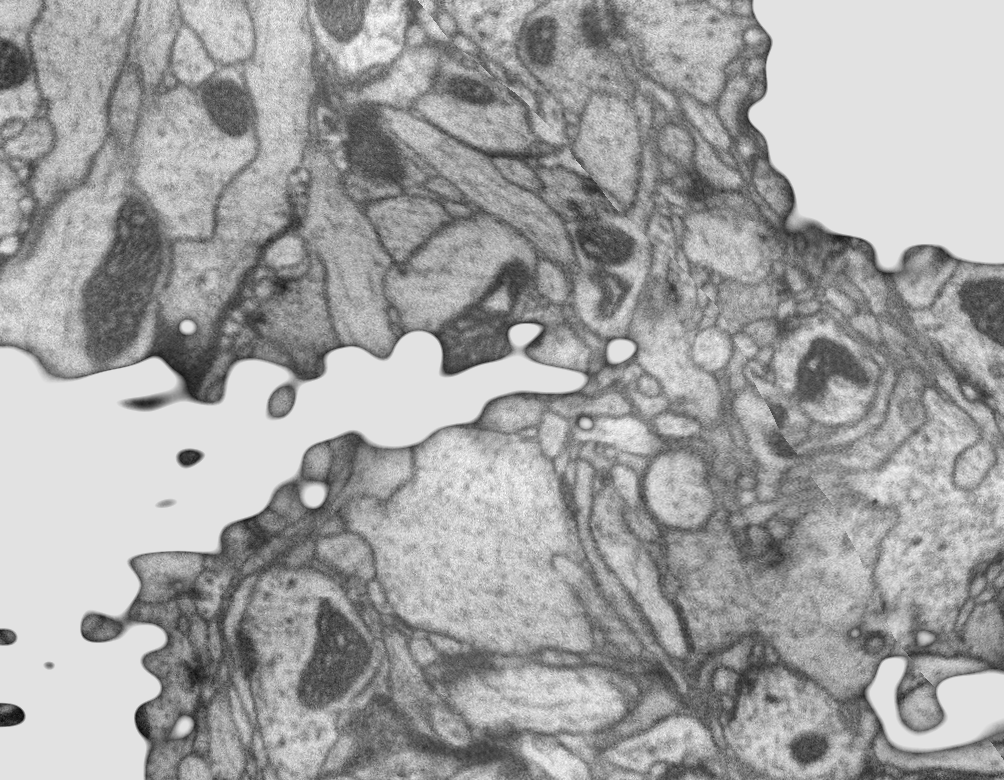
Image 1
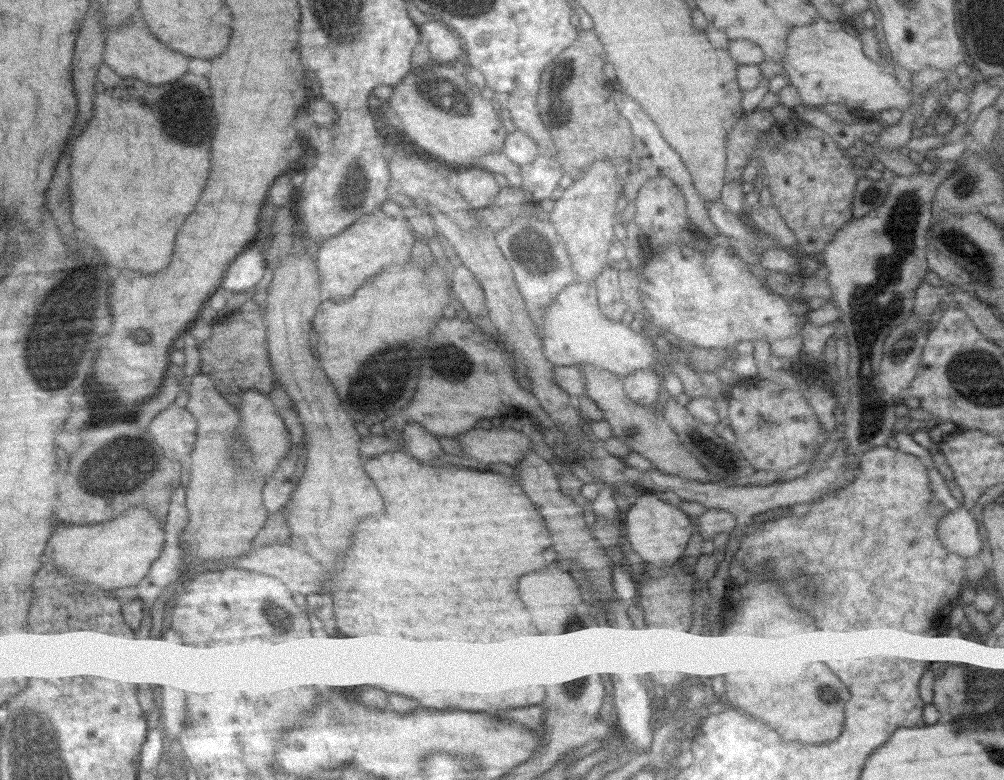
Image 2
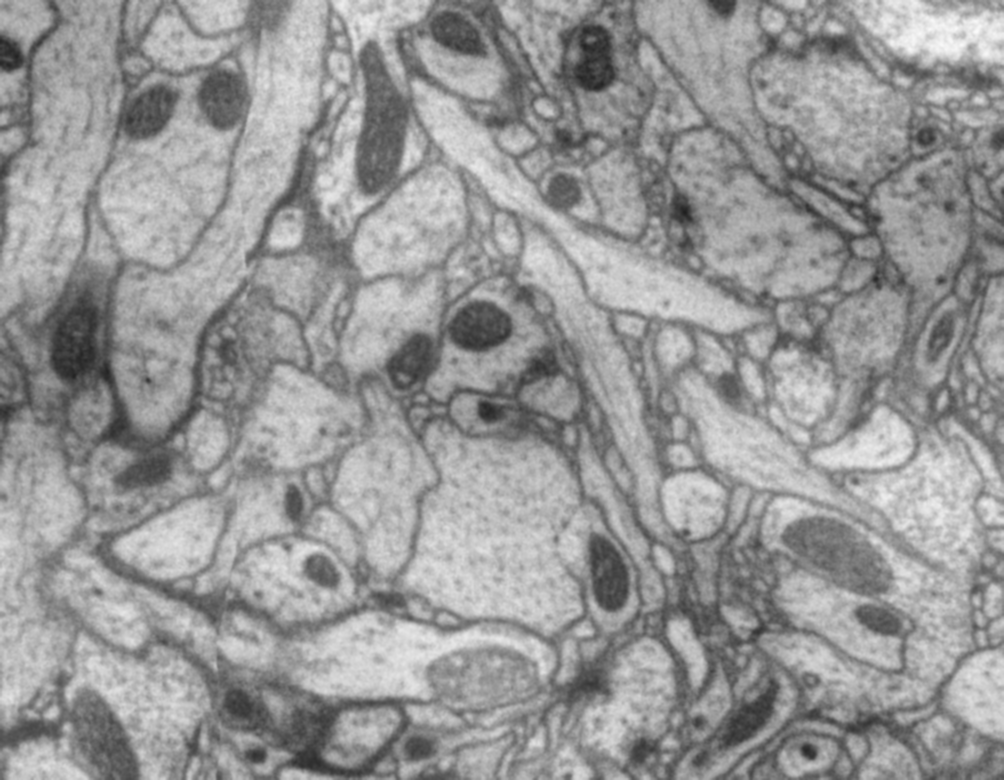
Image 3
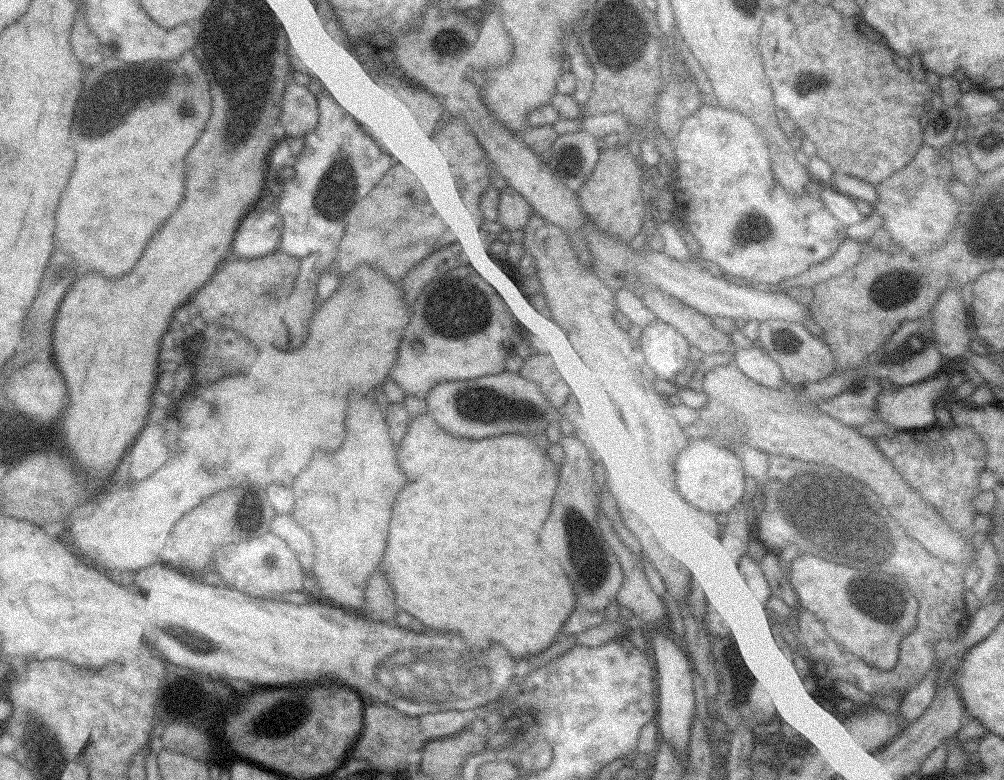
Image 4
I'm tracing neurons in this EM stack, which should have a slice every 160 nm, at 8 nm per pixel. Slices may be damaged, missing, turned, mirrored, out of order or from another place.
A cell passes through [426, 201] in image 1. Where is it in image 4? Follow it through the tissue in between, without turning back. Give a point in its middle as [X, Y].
[415, 208]

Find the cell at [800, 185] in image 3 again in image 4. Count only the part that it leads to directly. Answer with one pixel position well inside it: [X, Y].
[840, 206]

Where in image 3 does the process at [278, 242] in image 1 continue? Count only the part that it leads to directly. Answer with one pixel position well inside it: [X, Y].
[287, 228]

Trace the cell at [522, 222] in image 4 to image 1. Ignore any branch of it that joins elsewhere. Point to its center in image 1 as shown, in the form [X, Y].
[552, 284]

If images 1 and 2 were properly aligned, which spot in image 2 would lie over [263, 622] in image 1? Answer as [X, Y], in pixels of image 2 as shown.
[201, 632]

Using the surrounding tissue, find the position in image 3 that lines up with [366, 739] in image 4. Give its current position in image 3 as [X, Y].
[414, 743]

